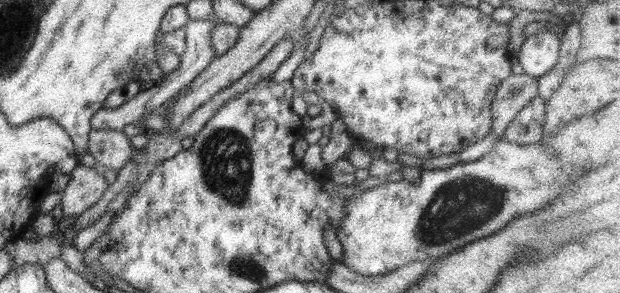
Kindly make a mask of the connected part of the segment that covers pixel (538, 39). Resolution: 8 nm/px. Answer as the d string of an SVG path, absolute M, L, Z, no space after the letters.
M546 28L526 37L516 56L524 73L534 78L541 77L552 70L558 62L561 39Z

